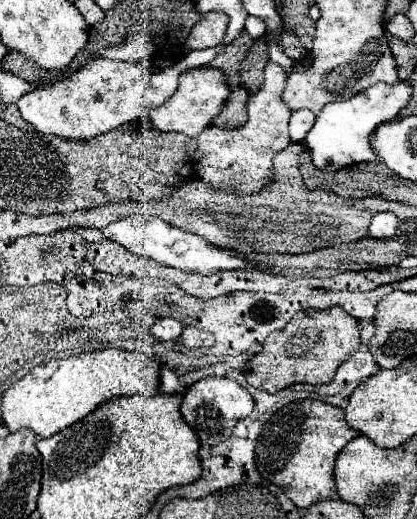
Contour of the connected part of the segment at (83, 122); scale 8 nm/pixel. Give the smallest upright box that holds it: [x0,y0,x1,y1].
[17,58,149,140]

